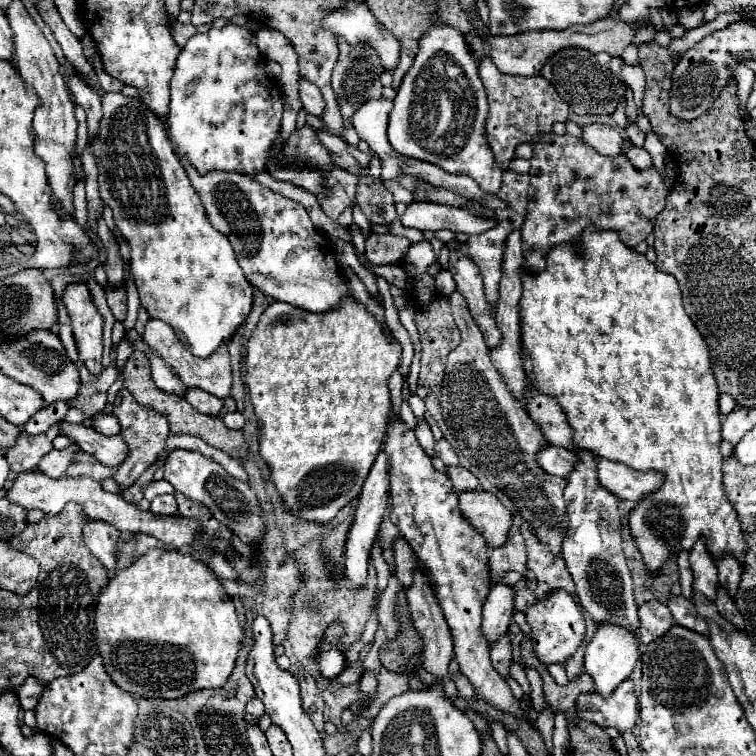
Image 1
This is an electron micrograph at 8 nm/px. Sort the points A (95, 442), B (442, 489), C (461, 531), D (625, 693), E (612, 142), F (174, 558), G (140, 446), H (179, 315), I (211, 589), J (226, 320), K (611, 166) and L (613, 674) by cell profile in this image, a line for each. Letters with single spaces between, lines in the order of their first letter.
A
B C
D
E
F I
G
H J
K
L

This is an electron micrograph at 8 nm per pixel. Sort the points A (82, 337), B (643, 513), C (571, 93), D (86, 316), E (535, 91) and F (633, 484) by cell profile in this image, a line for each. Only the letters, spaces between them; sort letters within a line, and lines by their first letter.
A D
B
C
E
F

